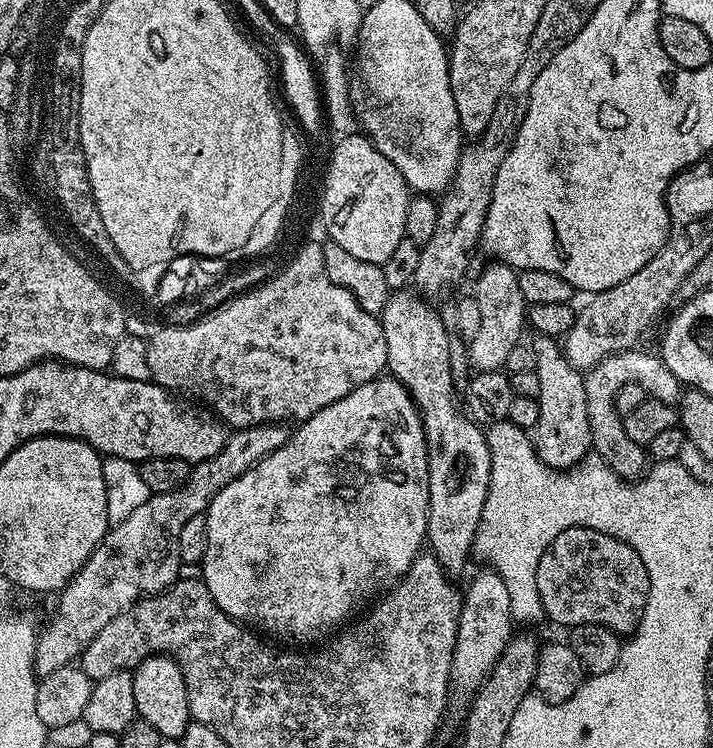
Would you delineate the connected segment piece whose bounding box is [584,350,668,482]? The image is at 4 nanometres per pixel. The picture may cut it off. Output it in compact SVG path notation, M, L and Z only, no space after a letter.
M629 350L608 356L600 364L587 369L584 376L584 389L586 390L586 410L590 414L590 434L592 435L592 447L595 455L604 463L611 466L623 478L629 482L643 477L646 472L646 448L645 445L634 442L630 434L626 434L624 417L616 408L618 390L626 386L626 382L646 378L647 376L665 376L668 368L659 355L641 350Z

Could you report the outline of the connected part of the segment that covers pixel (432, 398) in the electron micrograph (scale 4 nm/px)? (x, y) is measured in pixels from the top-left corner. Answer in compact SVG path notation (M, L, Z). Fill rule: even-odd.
M393 291L384 311L379 313L386 334L387 371L404 385L420 411L428 443L430 502L426 544L445 572L455 574L472 556L472 543L490 486L490 450L485 429L465 415L458 399L458 386L450 370L450 329L429 301L408 291Z

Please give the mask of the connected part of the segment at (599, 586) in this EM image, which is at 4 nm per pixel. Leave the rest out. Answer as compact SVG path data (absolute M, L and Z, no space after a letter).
M571 528L554 542L542 554L538 562L538 594L544 607L545 617L556 624L565 624L565 629L571 630L574 626L593 624L606 626L617 634L631 634L640 624L642 614L646 610L650 578L646 574L646 566L642 566L642 558L624 540L614 538L610 534L602 534L593 528Z

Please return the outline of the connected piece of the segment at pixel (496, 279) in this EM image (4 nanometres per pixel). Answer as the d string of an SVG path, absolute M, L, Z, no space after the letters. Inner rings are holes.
M492 262L492 265L481 274L476 280L476 289L474 295L478 302L478 311L480 312L480 324L478 325L478 334L474 334L472 340L467 341L468 359L471 367L476 372L494 372L504 368L506 358L510 358L510 350L521 343L523 332L526 332L526 305L522 298L522 289L518 287L518 278L520 272L508 264Z

